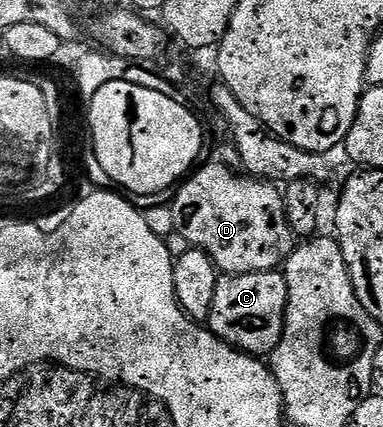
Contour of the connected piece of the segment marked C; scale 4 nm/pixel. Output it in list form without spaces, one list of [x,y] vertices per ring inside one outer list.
[[[270,269],[256,273],[229,273],[220,276],[217,291],[213,291],[213,307],[210,315],[207,316],[206,324],[212,333],[216,333],[221,340],[229,343],[233,348],[250,353],[252,357],[263,359],[274,353],[277,343],[281,343],[281,335],[285,331],[288,299],[289,287],[286,272]]]

